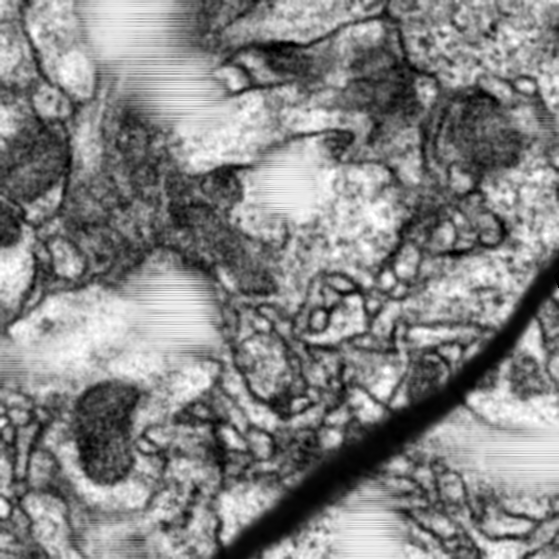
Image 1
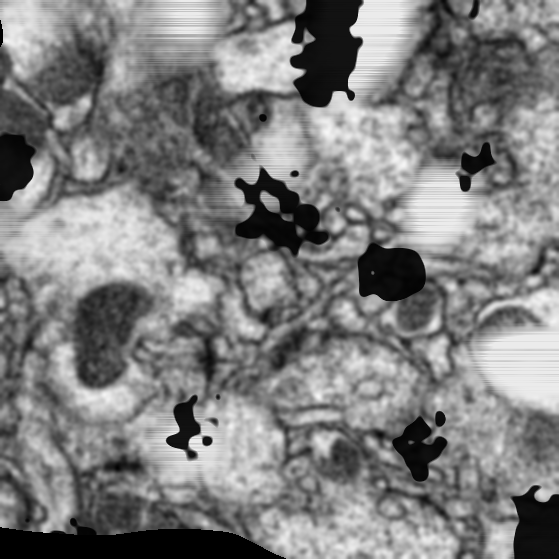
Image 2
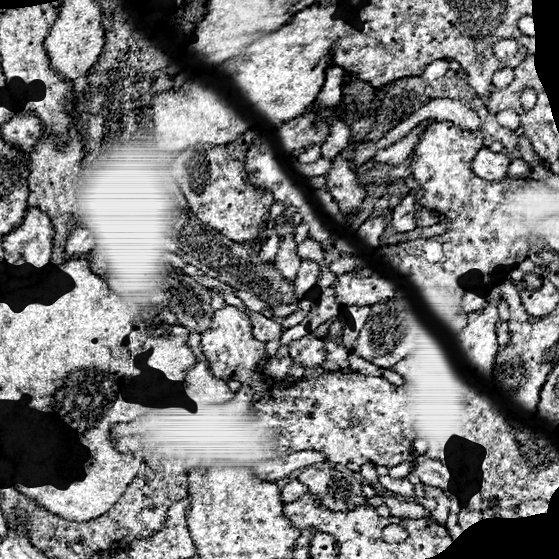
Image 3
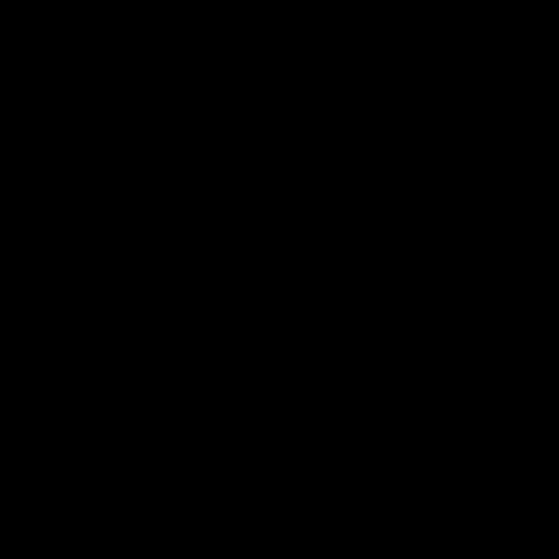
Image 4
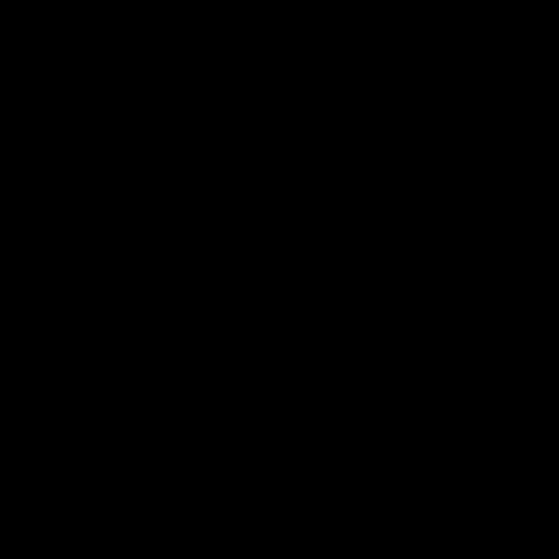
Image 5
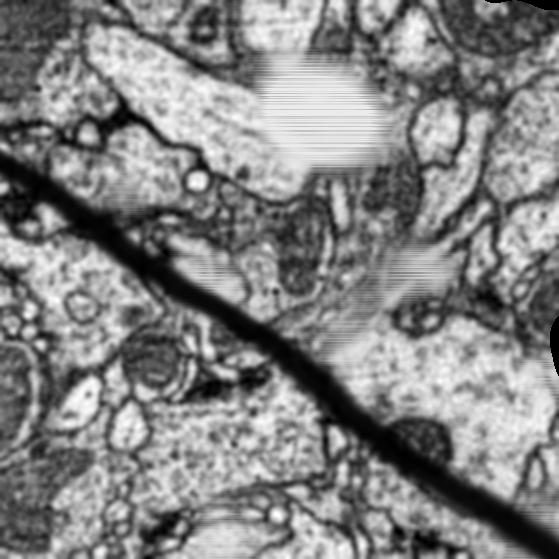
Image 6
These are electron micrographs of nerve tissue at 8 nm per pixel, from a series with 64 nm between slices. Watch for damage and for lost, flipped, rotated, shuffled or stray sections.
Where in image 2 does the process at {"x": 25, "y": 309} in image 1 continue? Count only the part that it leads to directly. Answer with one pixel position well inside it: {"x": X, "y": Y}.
{"x": 56, "y": 192}

